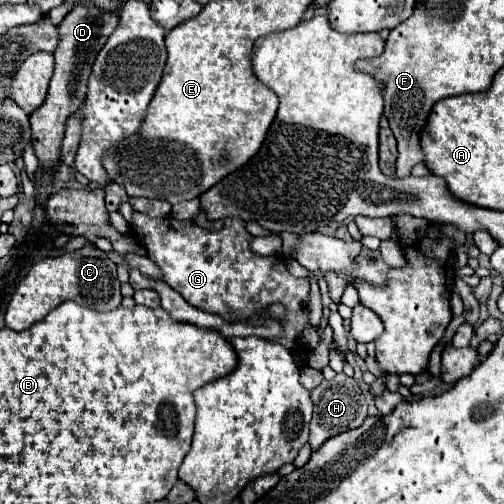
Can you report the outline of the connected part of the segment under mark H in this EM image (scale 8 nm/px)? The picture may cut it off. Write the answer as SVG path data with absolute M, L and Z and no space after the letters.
M338 373L332 381L324 379L318 387L310 391L310 395L314 401L314 415L310 421L310 439L308 439L312 451L318 451L320 445L330 437L360 427L362 421L368 417L368 405L358 381L344 373Z

